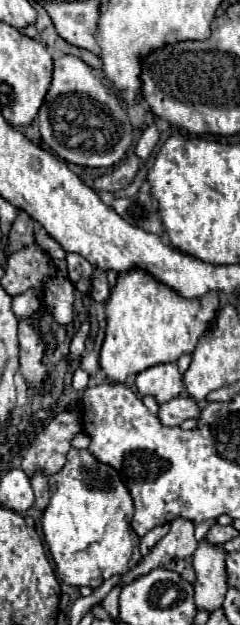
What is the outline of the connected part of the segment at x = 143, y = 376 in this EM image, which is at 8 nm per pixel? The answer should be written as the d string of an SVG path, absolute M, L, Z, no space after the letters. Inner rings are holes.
M175 363L153 365L137 375L135 387L139 395L151 395L159 405L175 399L183 393L183 375L177 371Z

